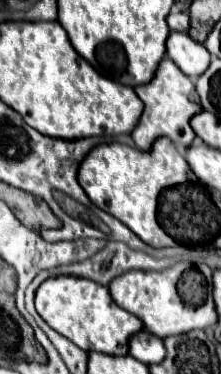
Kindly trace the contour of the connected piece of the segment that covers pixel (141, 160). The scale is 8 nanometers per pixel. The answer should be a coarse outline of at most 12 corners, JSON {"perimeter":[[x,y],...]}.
{"perimeter":[[167,137],[149,151],[101,143],[79,185],[151,247],[179,245],[157,219],[189,165]]}

